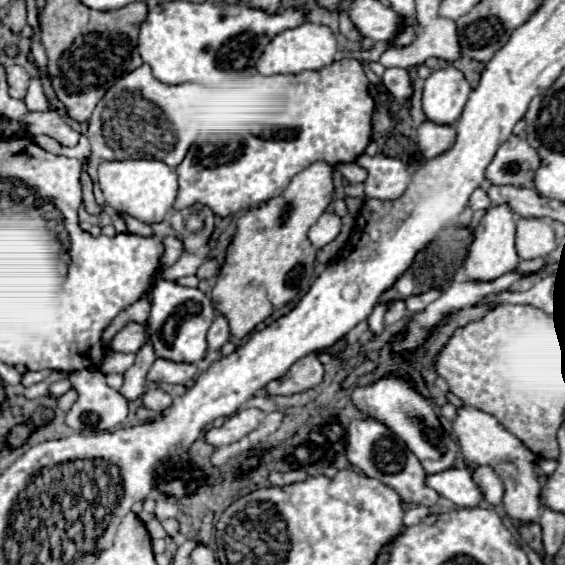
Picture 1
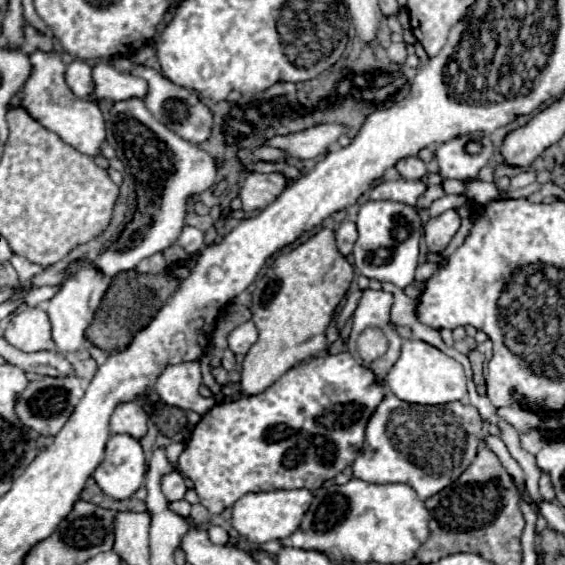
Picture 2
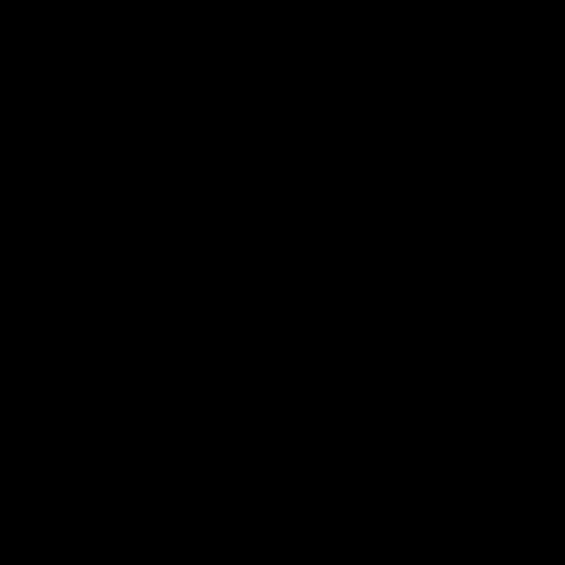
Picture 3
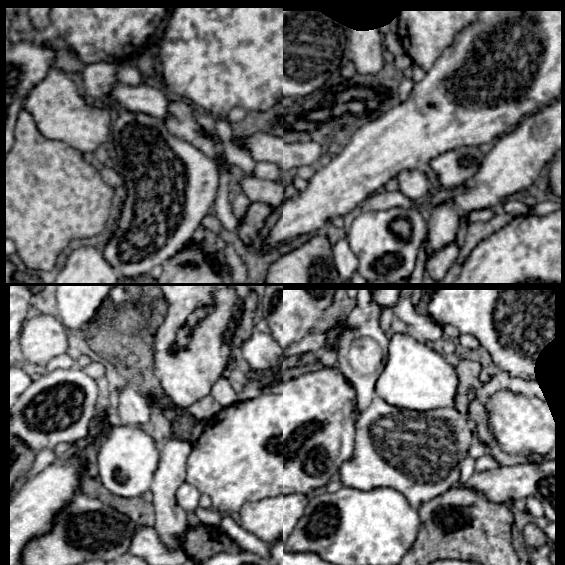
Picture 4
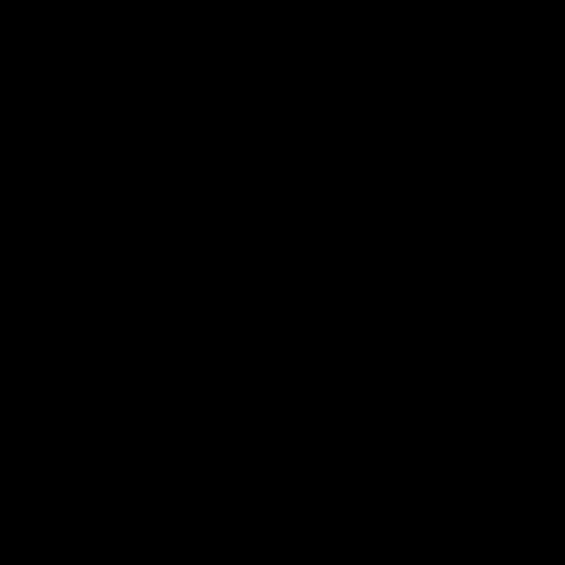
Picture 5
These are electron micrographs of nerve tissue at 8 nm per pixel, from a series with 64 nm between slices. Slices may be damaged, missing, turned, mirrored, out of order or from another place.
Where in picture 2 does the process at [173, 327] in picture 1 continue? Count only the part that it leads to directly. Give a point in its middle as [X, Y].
[388, 249]

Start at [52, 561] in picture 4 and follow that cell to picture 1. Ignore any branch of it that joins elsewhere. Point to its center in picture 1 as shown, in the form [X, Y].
[480, 31]

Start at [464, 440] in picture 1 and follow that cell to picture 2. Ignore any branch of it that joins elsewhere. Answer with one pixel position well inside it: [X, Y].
[80, 122]

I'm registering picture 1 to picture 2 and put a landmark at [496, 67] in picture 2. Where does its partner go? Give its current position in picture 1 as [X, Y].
[68, 497]

